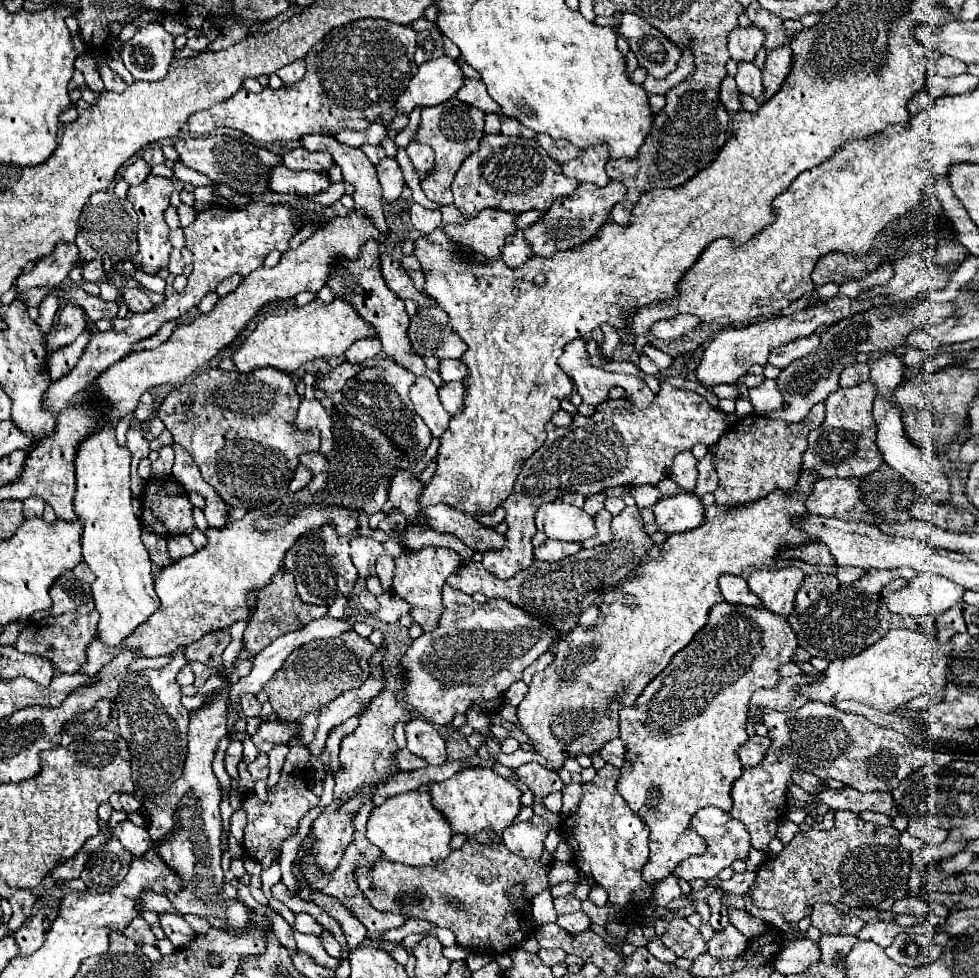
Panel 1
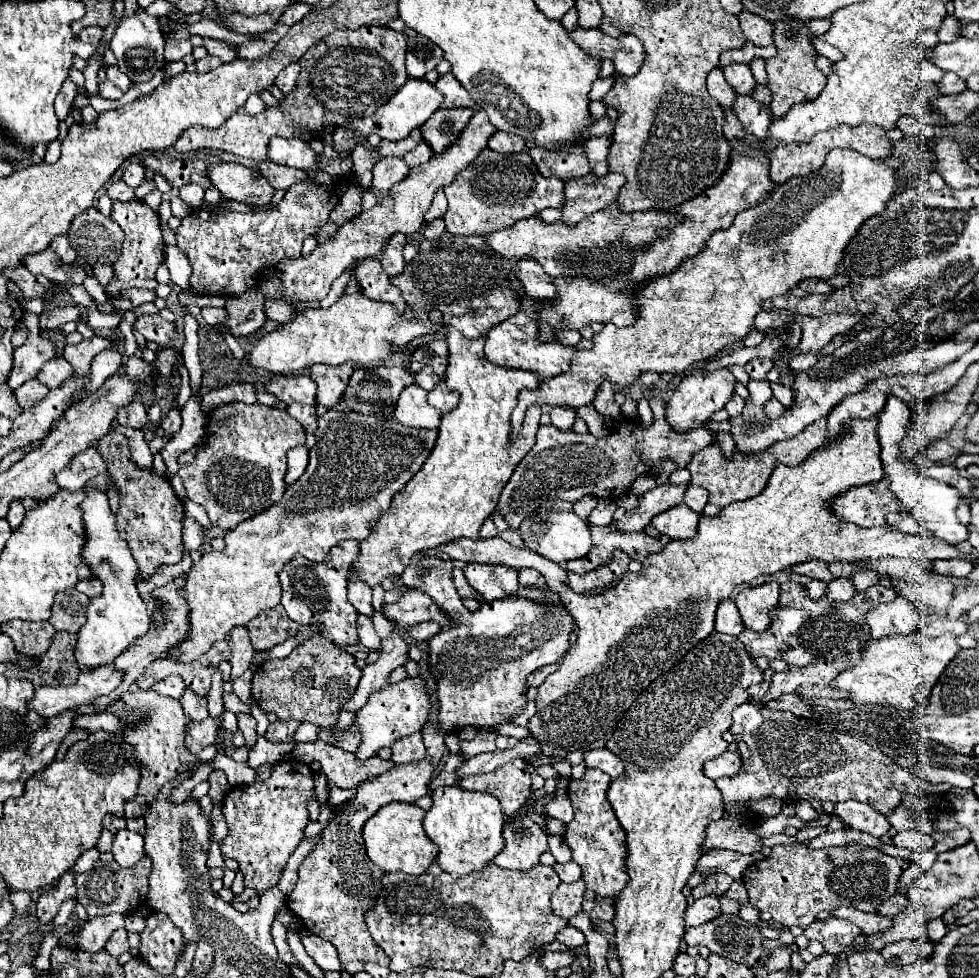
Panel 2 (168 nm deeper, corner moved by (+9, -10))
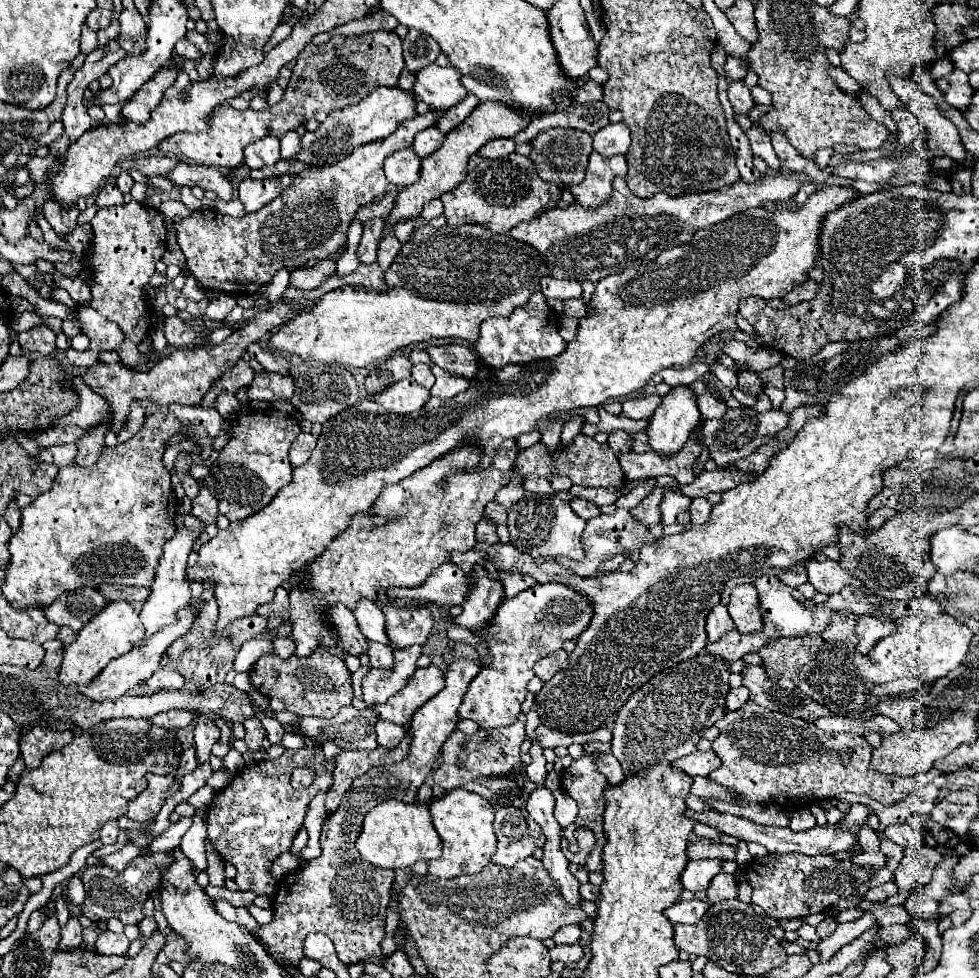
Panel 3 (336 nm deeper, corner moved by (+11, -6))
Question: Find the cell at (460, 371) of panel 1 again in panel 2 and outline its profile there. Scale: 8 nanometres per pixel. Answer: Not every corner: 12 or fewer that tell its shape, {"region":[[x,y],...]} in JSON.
{"region":[[425,366],[415,374],[415,382],[427,392],[435,388],[441,378],[433,368]]}

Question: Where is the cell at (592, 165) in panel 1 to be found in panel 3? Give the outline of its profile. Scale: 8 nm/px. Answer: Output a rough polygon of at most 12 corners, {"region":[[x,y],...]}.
{"region":[[625,122],[607,124],[593,136],[603,156],[625,154],[631,130]]}

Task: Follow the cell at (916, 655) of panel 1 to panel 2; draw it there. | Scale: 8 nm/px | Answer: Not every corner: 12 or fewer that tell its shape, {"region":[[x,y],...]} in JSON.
{"region":[[923,630],[871,640],[833,678],[853,704],[925,704],[961,648]]}

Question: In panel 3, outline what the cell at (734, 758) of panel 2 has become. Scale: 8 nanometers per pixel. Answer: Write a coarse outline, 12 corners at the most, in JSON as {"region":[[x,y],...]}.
{"region":[[697,752],[675,760],[671,766],[693,776],[709,776],[719,768],[719,758]]}

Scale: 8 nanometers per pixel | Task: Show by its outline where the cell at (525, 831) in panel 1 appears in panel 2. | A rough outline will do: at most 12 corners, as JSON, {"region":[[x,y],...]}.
{"region":[[507,818],[501,868],[529,870],[547,852],[531,818]]}

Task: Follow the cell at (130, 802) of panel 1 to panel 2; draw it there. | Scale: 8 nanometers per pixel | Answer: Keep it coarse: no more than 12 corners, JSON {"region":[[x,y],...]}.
{"region":[[107,814],[103,826],[113,834],[125,828],[125,816]]}

